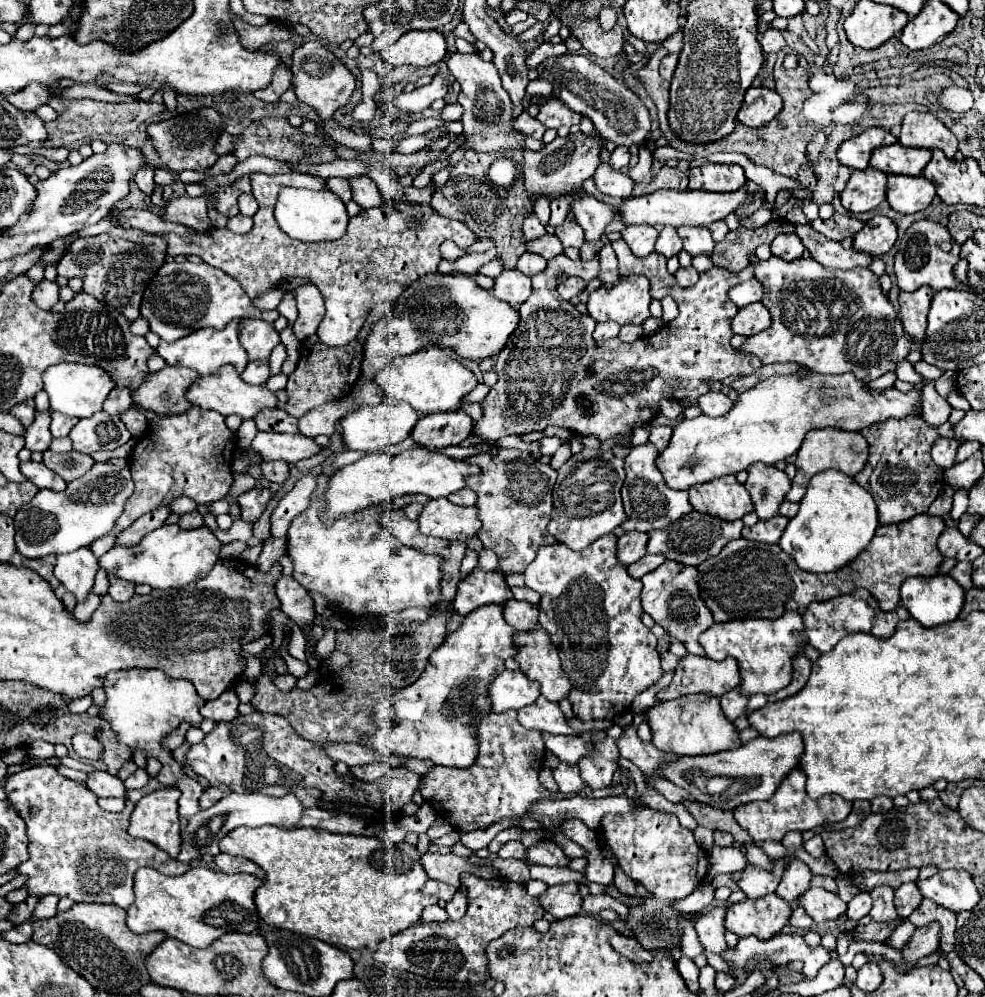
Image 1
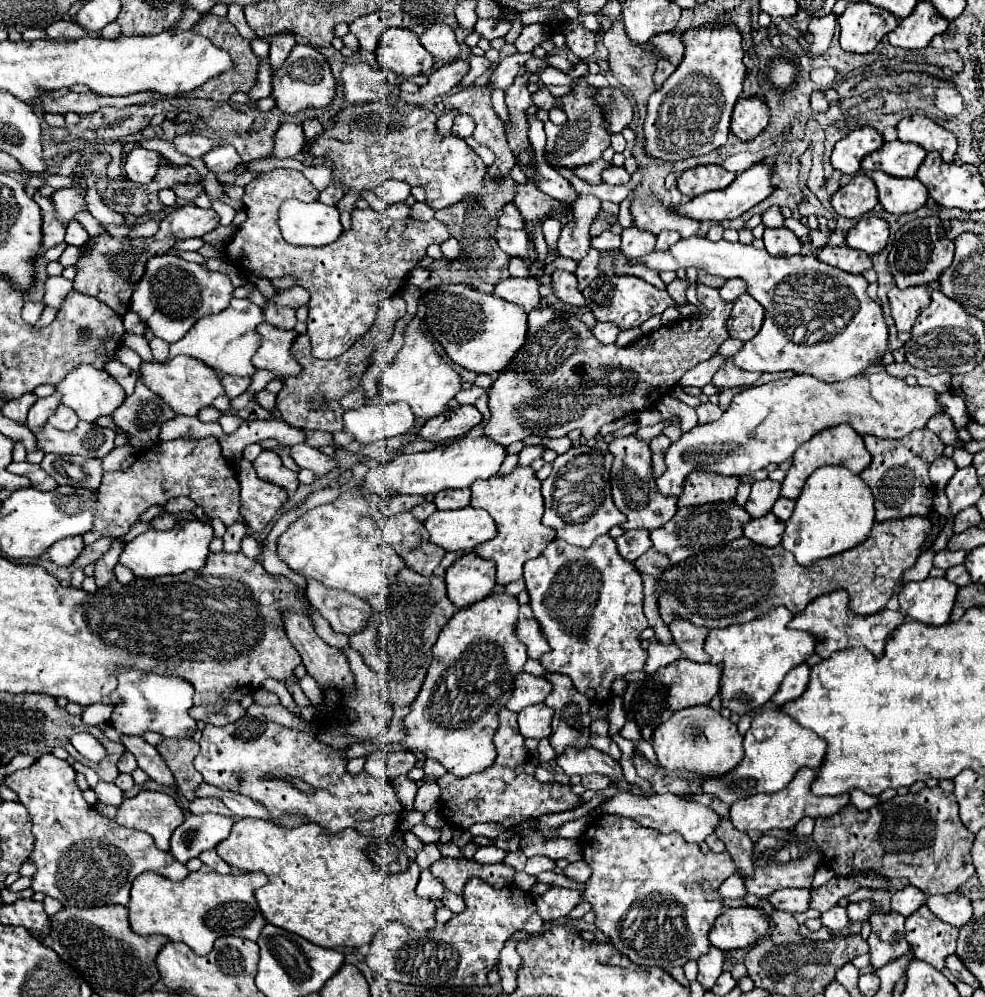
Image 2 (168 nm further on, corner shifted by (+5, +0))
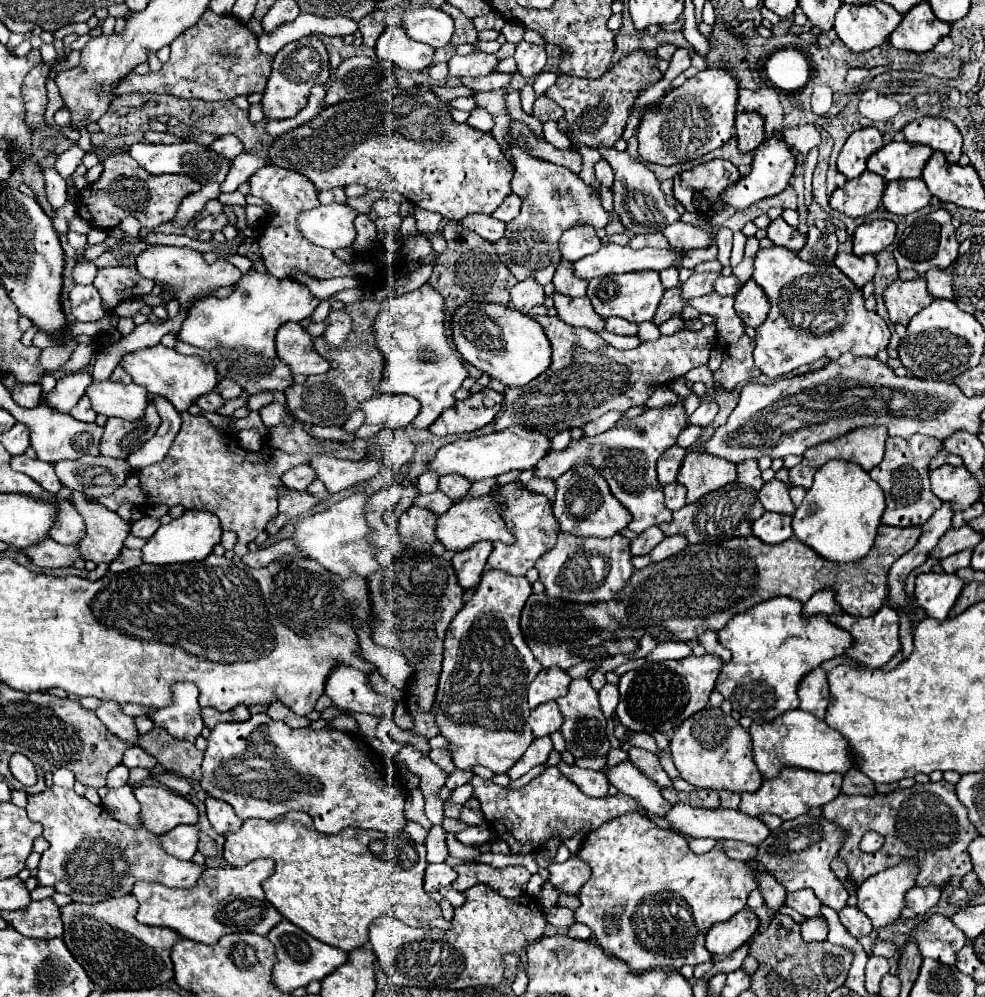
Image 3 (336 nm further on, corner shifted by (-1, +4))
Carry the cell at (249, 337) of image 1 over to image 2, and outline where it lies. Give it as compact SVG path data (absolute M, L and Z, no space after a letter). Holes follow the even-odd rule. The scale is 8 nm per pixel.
M263 322L257 332L263 336L259 350L253 356L253 364L259 370L269 370L277 378L289 378L301 374L301 364L291 356L291 344L297 338L295 330L281 330Z

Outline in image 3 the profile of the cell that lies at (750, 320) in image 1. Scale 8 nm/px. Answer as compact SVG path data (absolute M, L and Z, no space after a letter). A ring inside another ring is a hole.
M749 280L735 296L735 312L737 316L751 328L759 328L769 312L769 300L763 290Z

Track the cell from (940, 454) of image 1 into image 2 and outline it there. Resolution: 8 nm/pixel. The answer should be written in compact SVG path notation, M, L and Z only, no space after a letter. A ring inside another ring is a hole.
M941 456L941 458L937 458L937 460L931 464L931 468L929 468L929 478L931 478L931 482L933 482L933 486L935 486L937 490L943 490L955 472L957 472L955 462L953 462L951 458L943 458L943 456Z

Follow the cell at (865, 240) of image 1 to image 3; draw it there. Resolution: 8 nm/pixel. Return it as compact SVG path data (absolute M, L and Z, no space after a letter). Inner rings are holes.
M871 220L855 228L853 234L853 254L877 254L885 250L895 238L895 222L891 220Z

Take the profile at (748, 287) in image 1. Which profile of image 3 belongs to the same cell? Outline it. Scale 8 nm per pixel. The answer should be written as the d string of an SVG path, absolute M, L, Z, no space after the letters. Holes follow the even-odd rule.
M731 274L731 276L719 278L715 282L715 292L721 294L721 296L735 296L741 286L743 286L743 282L739 282L739 278L735 274Z

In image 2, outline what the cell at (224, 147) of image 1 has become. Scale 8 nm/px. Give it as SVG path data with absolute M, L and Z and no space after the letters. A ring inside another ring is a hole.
M191 134L175 136L171 140L171 144L175 146L175 150L179 154L185 154L189 158L201 158L203 154L207 154L215 146L209 138L205 138L205 136L191 136Z

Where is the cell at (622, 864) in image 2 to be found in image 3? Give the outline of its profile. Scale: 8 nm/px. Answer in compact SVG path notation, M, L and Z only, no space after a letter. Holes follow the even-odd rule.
M637 812L601 824L585 838L577 856L587 862L593 872L589 882L579 890L581 906L575 910L577 922L587 924L597 936L597 944L605 952L627 962L635 972L653 968L679 970L685 964L695 966L713 960L711 952L705 948L707 930L743 910L749 892L757 888L755 876L747 864L725 856L721 842L707 854L695 854L685 836L671 832L669 828L659 828L651 818Z

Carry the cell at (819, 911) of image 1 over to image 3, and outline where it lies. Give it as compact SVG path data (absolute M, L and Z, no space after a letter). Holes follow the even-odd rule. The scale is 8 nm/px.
M853 906L843 908L843 912L839 912L839 920L849 930L849 934L853 934L855 938L865 936L873 930L871 920L867 920L867 916L863 916L863 912L859 908L853 908Z

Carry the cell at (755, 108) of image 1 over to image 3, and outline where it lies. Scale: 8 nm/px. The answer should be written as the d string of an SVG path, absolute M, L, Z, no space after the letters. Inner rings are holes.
M741 112L737 114L735 120L735 130L737 130L737 140L739 140L739 150L749 152L755 150L763 138L765 138L765 120L757 112Z

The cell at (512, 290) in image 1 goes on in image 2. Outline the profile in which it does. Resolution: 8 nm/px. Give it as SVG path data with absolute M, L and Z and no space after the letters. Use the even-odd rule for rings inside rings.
M507 278L495 286L495 296L517 304L523 312L539 306L539 282L535 278Z

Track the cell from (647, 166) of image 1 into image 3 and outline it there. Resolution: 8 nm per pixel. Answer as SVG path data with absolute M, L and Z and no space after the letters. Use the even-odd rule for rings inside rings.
M599 160L599 162L595 164L595 176L597 176L597 180L599 180L603 186L607 186L607 188L611 188L611 184L613 184L613 180L615 180L615 172L611 172L611 166L607 166L605 160Z

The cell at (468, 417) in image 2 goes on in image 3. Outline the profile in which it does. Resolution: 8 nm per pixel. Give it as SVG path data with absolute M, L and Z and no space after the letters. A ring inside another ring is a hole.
M491 388L477 392L471 398L457 402L453 408L447 408L431 424L429 432L437 436L445 436L445 434L463 434L463 432L473 432L477 428L483 428L495 418L495 414L501 408L501 402L503 402L503 396L493 392ZM485 398L495 400L495 406L485 406L483 404Z

